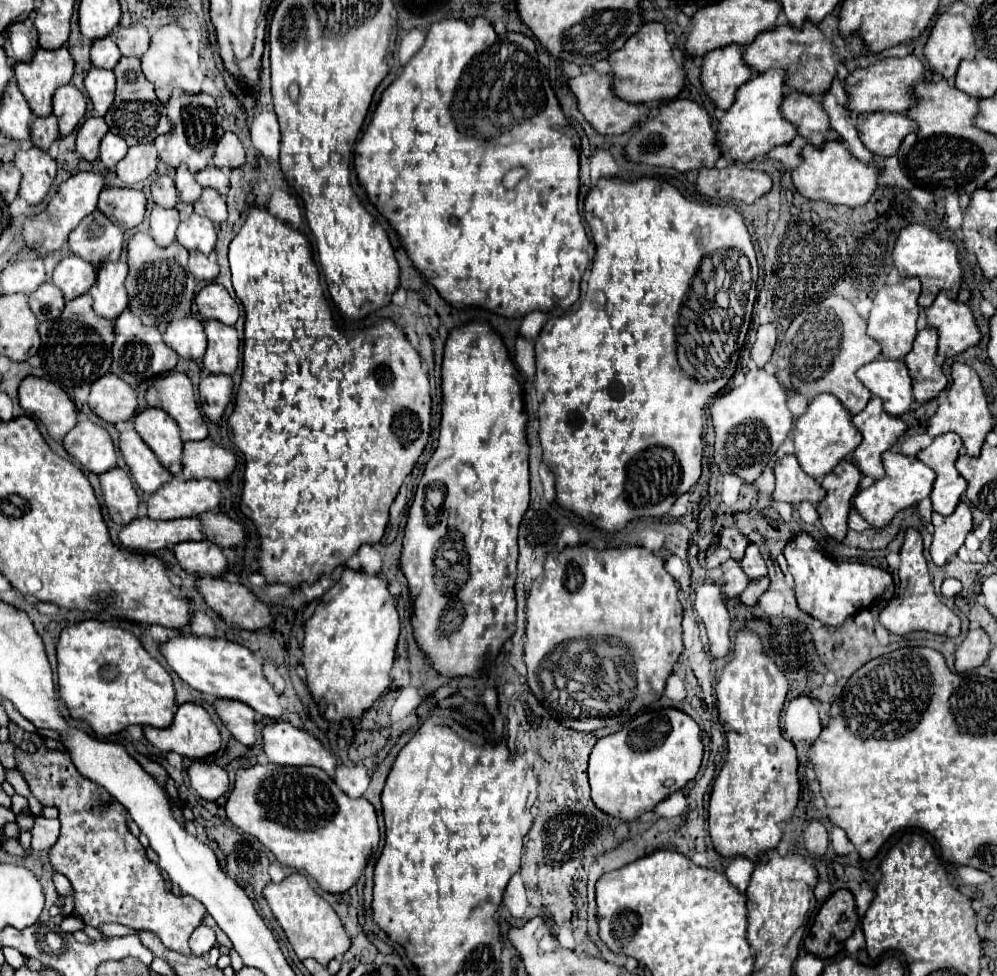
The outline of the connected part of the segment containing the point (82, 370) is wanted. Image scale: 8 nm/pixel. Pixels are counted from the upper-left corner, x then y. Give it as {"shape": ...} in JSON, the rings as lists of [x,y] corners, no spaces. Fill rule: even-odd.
{"shape":[[[83,294],[71,302],[65,304],[63,314],[59,320],[47,320],[39,324],[41,334],[41,368],[47,380],[69,388],[69,386],[81,386],[91,384],[95,378],[101,378],[107,374],[111,366],[111,344],[113,344],[113,322],[99,318],[93,308],[93,298],[89,294]]]}

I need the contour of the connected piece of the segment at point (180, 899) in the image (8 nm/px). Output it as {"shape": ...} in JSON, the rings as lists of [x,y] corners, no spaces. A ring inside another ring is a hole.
{"shape":[[[9,722],[9,740],[15,744],[17,768],[25,776],[33,796],[43,806],[55,806],[59,810],[61,836],[49,850],[49,862],[57,872],[69,878],[75,914],[81,916],[87,926],[95,928],[99,924],[117,922],[129,928],[151,930],[167,948],[179,954],[191,954],[189,936],[201,924],[205,906],[193,896],[175,896],[165,888],[159,866],[145,856],[145,848],[127,828],[125,806],[103,786],[83,778],[67,750],[47,748],[39,734],[29,734],[15,722]],[[23,740],[35,742],[39,746],[37,752],[23,752],[19,748]]]}

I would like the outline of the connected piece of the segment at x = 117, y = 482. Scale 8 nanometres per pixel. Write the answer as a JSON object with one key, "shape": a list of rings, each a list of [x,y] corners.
{"shape":[[[111,468],[105,474],[99,474],[99,482],[109,518],[121,526],[131,522],[137,516],[139,498],[129,474],[121,468]]]}

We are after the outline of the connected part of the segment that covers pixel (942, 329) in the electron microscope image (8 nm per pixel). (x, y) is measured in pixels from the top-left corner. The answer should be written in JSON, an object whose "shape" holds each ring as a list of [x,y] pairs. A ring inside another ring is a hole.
{"shape":[[[937,294],[931,308],[925,308],[925,316],[927,326],[935,328],[939,334],[939,356],[957,356],[981,340],[981,332],[969,306],[955,302],[945,294]]]}

